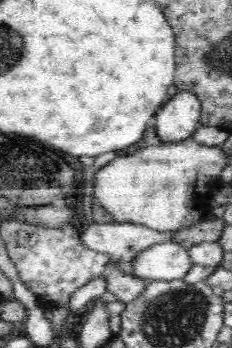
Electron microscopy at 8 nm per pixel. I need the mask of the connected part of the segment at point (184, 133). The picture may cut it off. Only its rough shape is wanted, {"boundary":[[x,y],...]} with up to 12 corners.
{"boundary":[[180,90],[156,113],[160,143],[191,139],[201,102]]}

